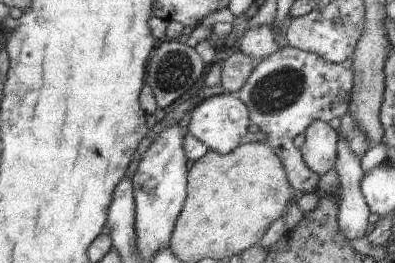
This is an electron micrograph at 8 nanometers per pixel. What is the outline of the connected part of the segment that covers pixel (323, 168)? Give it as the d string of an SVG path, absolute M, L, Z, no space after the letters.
M325 120L315 121L306 131L306 142L301 148L307 165L322 177L338 166L339 130Z

